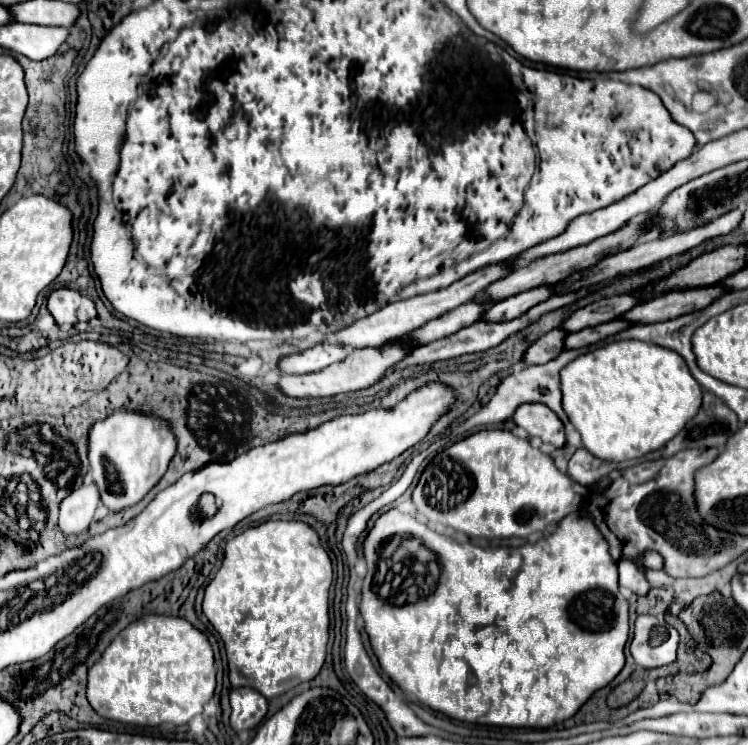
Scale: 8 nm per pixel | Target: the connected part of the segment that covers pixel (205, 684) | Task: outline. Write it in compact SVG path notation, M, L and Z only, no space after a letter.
M148 614L130 626L126 626L104 650L100 662L88 670L88 702L104 718L138 724L138 726L158 726L160 722L172 722L174 726L188 724L202 706L212 698L216 688L214 652L208 638L194 628L184 618Z

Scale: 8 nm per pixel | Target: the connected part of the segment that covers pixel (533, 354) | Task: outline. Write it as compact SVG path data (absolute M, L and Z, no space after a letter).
M556 328L548 334L544 334L540 340L536 340L524 354L524 362L528 364L546 364L548 360L556 358L564 350L564 338L566 332Z

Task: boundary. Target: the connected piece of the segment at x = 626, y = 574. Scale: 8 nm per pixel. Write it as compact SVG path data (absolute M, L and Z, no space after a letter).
M620 560L618 562L618 572L620 572L620 586L628 586L638 596L646 596L648 594L650 584L648 584L644 572L634 562Z

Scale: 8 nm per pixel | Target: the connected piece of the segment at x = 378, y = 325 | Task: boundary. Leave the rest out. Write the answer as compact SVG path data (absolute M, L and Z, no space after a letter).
M498 262L498 264L492 264L492 266L486 266L484 270L476 270L468 276L464 276L460 282L454 282L452 286L444 288L444 290L438 290L438 292L428 292L428 294L422 294L422 296L414 296L414 298L408 298L408 300L400 300L400 302L392 302L388 306L384 306L382 310L374 312L372 316L368 318L362 318L358 322L354 322L352 326L344 328L344 330L338 330L334 334L334 338L348 346L348 348L360 348L360 346L380 346L384 342L390 342L394 338L400 338L400 336L406 336L414 330L418 330L420 326L424 326L426 322L446 314L448 310L454 310L456 306L462 306L470 300L476 298L476 294L480 294L480 290L484 286L488 286L490 282L494 282L496 278L504 278L504 274L508 274L512 270L504 270L504 264Z

